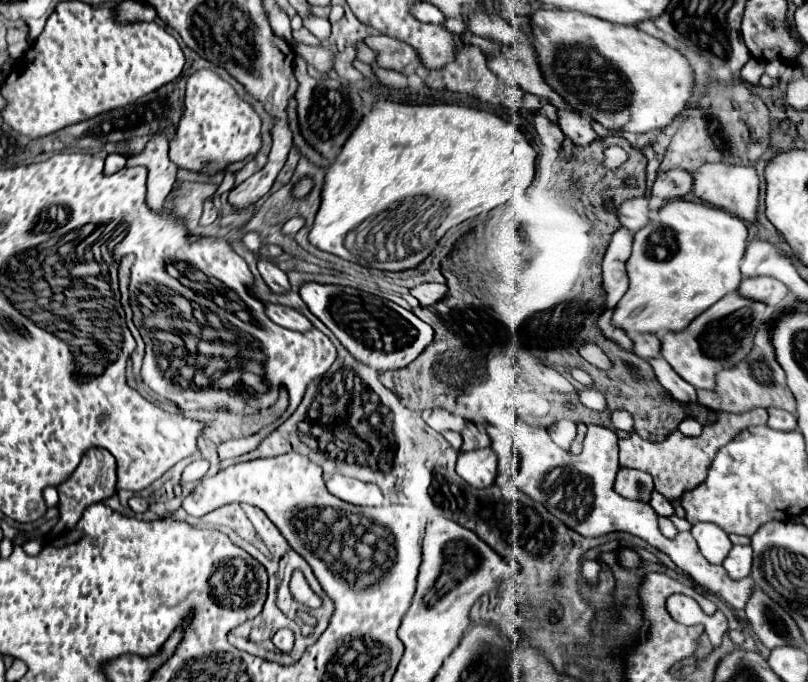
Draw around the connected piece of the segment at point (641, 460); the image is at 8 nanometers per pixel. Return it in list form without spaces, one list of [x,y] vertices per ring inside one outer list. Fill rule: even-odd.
[[[753,408],[745,414],[727,414],[719,412],[719,420],[713,426],[703,426],[703,434],[689,438],[681,432],[671,432],[663,442],[647,442],[641,440],[637,434],[619,440],[619,466],[621,468],[635,468],[649,472],[655,482],[655,490],[663,494],[669,502],[679,500],[685,492],[693,490],[701,480],[705,480],[705,472],[709,470],[709,464],[713,462],[713,456],[717,450],[733,440],[741,430],[749,426],[761,426],[767,422],[767,410],[765,408]]]

